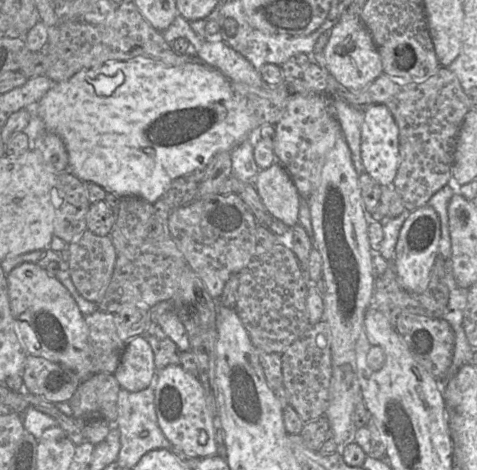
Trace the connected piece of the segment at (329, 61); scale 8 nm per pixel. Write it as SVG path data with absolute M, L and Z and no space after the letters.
M342 17L338 20L324 48L324 59L328 72L350 91L366 88L383 73L375 42L359 17Z

